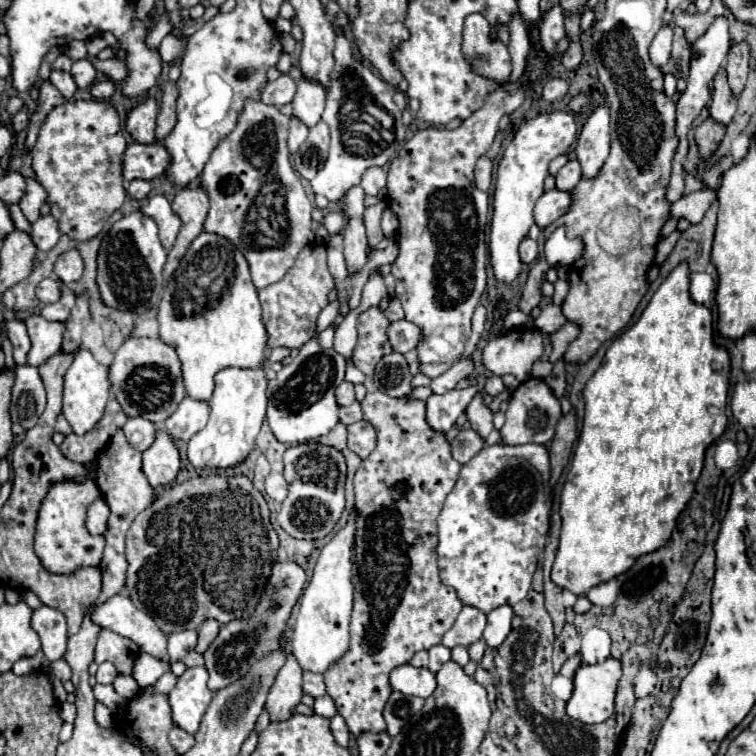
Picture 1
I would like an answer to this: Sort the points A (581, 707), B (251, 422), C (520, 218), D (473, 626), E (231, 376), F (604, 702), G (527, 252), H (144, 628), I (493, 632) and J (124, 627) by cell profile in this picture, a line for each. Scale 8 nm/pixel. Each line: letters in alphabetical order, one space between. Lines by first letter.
A F
B E
C
D
G
H J
I

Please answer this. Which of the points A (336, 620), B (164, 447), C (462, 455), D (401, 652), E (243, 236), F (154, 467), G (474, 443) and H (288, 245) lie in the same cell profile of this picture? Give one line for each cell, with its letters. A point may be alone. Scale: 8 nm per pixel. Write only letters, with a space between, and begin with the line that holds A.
A
B F
C G
D
E H

